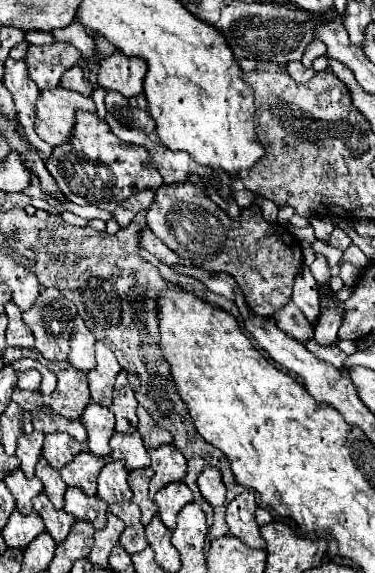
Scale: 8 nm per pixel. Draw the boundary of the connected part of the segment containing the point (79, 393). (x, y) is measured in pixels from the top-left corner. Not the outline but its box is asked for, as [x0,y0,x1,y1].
[16,354,90,420]

